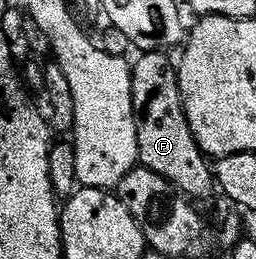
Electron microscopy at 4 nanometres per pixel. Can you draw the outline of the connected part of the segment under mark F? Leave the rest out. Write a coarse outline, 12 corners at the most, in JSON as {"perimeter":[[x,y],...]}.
{"perimeter":[[163,50],[133,64],[139,164],[199,201],[216,191]]}

